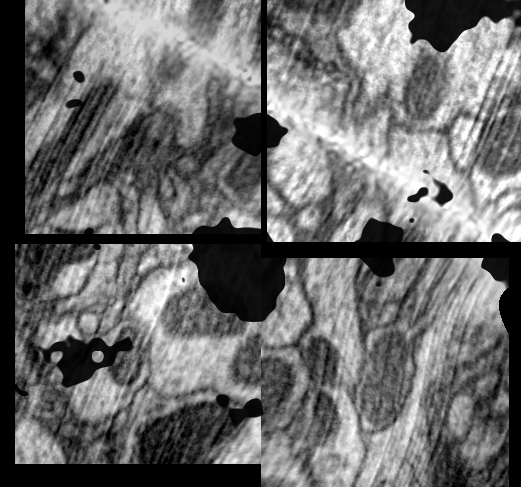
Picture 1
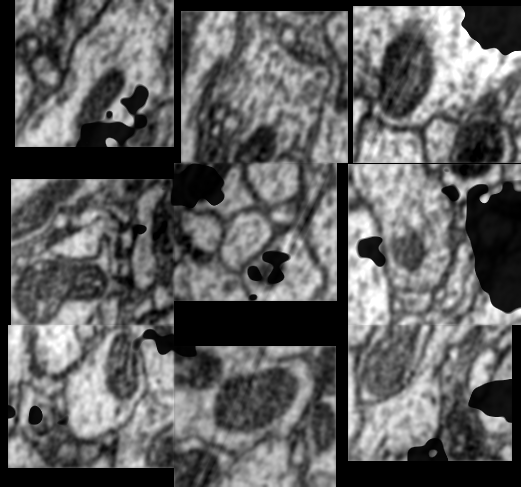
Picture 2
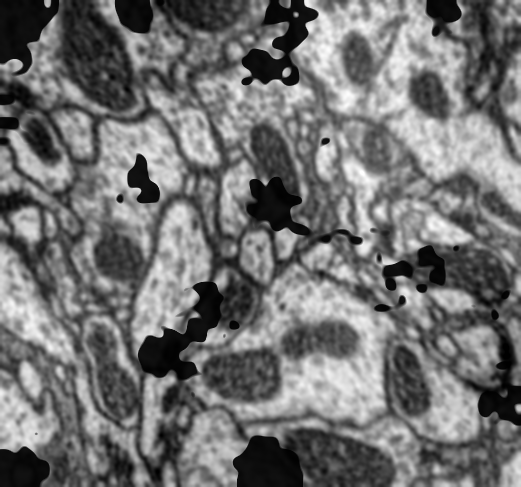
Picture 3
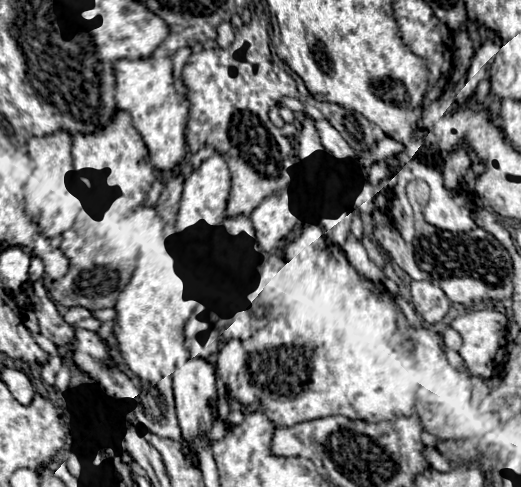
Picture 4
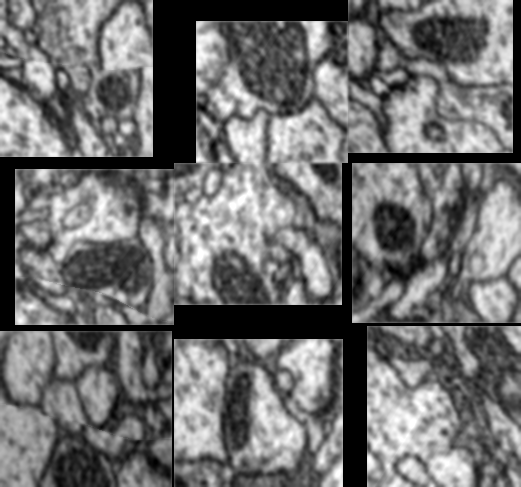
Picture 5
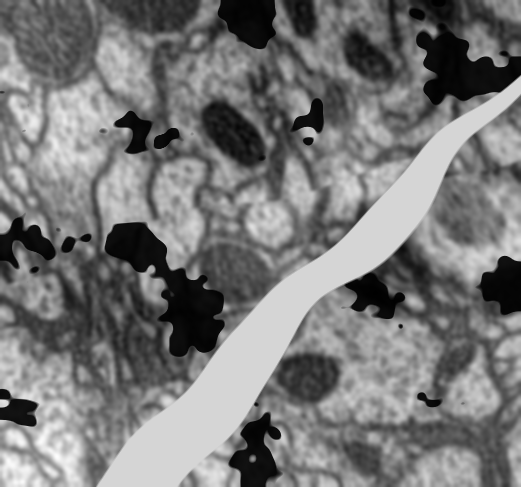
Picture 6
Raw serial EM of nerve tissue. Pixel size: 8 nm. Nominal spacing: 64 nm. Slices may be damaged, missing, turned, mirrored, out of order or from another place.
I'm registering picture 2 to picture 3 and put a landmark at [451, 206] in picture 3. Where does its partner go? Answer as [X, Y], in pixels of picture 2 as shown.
[73, 217]

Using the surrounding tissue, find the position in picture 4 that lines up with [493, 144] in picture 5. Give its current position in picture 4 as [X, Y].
[318, 484]

